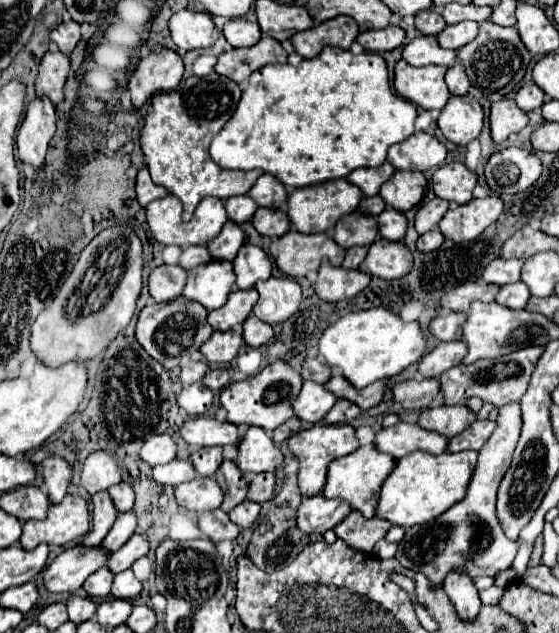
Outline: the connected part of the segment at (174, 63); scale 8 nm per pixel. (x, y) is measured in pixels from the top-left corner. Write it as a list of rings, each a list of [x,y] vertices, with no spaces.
[[[163,49],[159,55],[147,55],[145,59],[141,59],[141,63],[131,73],[129,79],[133,107],[135,109],[143,107],[153,93],[175,89],[181,77],[183,77],[183,61],[175,51]]]

